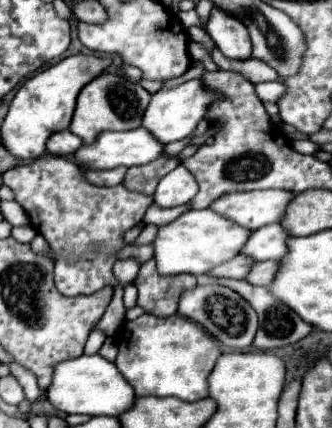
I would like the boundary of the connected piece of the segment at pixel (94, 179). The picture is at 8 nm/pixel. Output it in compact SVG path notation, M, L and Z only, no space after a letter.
M118 166L118 168L102 170L102 172L94 172L94 170L82 170L82 172L94 186L118 186L124 182L126 170L128 170L126 166Z

